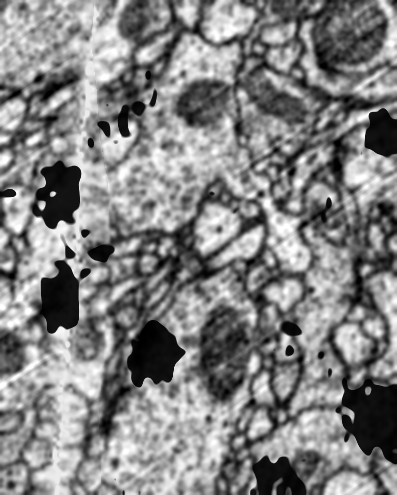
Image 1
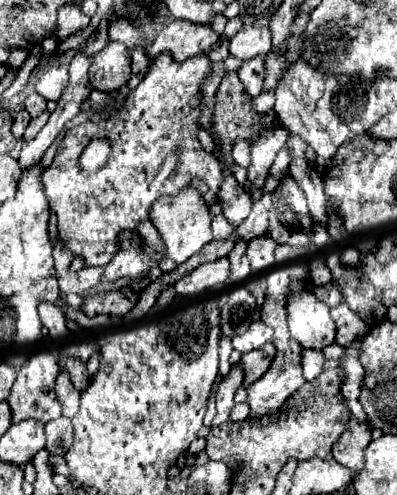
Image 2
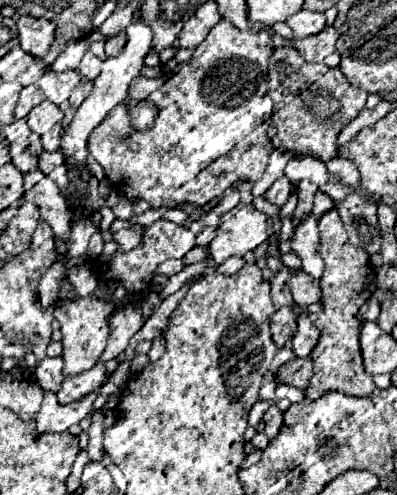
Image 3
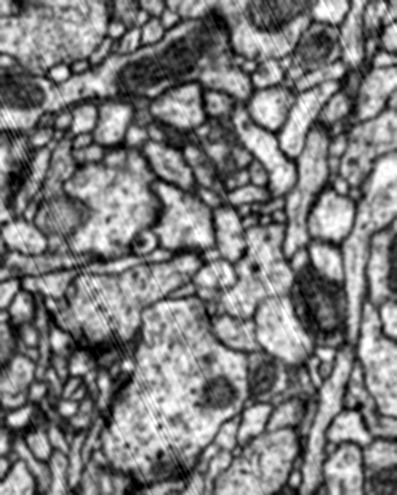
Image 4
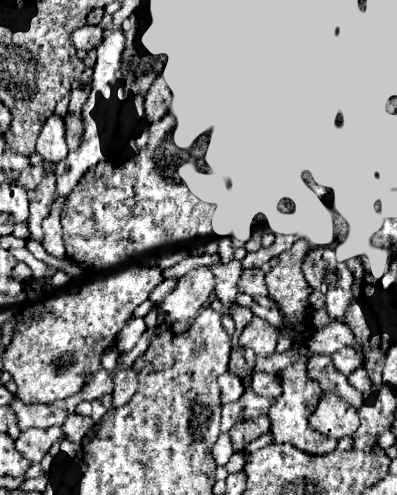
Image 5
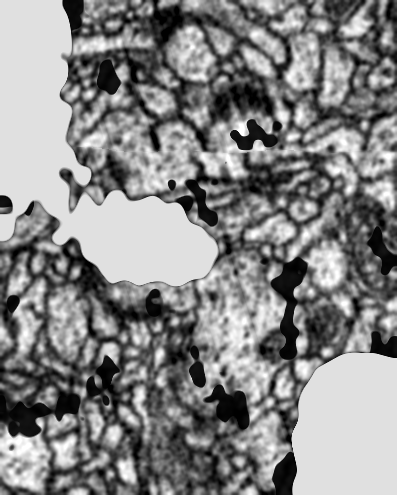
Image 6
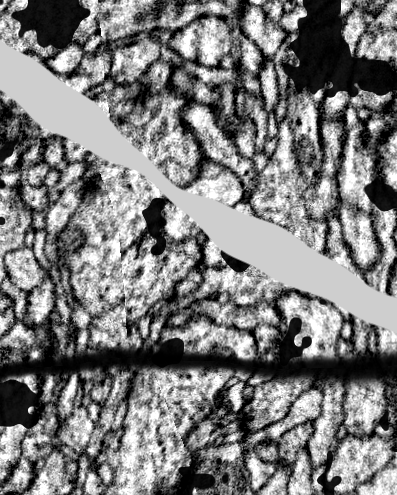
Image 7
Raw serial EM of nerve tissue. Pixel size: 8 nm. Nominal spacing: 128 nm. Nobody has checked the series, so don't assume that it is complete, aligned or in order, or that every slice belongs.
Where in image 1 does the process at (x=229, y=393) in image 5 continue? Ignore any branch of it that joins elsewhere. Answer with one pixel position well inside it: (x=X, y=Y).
(x=272, y=324)

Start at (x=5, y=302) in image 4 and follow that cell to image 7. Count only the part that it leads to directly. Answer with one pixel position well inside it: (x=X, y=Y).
(x=40, y=302)

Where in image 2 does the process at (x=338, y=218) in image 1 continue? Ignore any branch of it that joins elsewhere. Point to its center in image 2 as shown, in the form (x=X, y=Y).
(x=290, y=224)

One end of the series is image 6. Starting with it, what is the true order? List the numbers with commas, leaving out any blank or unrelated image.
6, 4, 7, 2, 1, 3, 5

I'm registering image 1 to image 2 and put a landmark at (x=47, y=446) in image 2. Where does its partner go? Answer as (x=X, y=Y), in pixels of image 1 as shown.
(x=77, y=487)

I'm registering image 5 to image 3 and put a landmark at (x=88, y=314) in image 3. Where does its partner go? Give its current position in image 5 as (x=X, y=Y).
(x=42, y=367)

